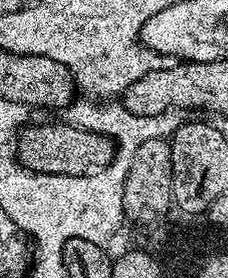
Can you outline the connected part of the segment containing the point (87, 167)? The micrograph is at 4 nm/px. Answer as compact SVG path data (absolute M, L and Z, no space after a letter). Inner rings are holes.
M69 122L27 126L17 138L17 162L36 174L82 176L87 178L107 170L116 156L115 142L96 131Z

